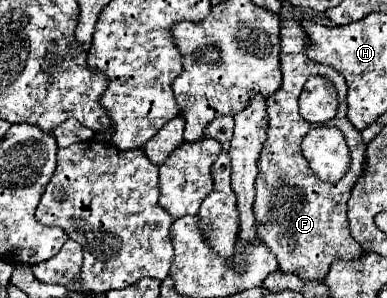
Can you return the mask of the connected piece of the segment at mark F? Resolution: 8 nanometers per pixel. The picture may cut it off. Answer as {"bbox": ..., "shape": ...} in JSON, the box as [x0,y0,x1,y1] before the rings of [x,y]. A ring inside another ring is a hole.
{"bbox":[254,19,366,279],"shape":[[[288,19],[288,21],[282,21],[280,27],[282,27],[280,31],[282,85],[278,91],[274,91],[266,99],[266,111],[268,111],[270,121],[268,121],[268,137],[264,141],[264,147],[258,159],[254,219],[256,219],[258,239],[262,239],[268,245],[268,249],[276,255],[280,271],[296,273],[296,275],[302,275],[304,279],[318,279],[328,273],[336,257],[352,259],[352,257],[358,257],[362,251],[360,243],[350,235],[346,203],[350,199],[350,191],[354,183],[362,175],[366,145],[364,145],[360,131],[346,117],[346,81],[342,79],[342,75],[334,71],[332,67],[318,65],[306,57],[304,53],[306,35],[298,21]],[[310,75],[326,77],[338,93],[338,113],[334,119],[326,121],[324,125],[330,125],[342,131],[350,147],[352,165],[350,165],[348,175],[336,183],[326,183],[318,179],[300,151],[302,137],[308,133],[312,125],[300,117],[298,97]]]}

